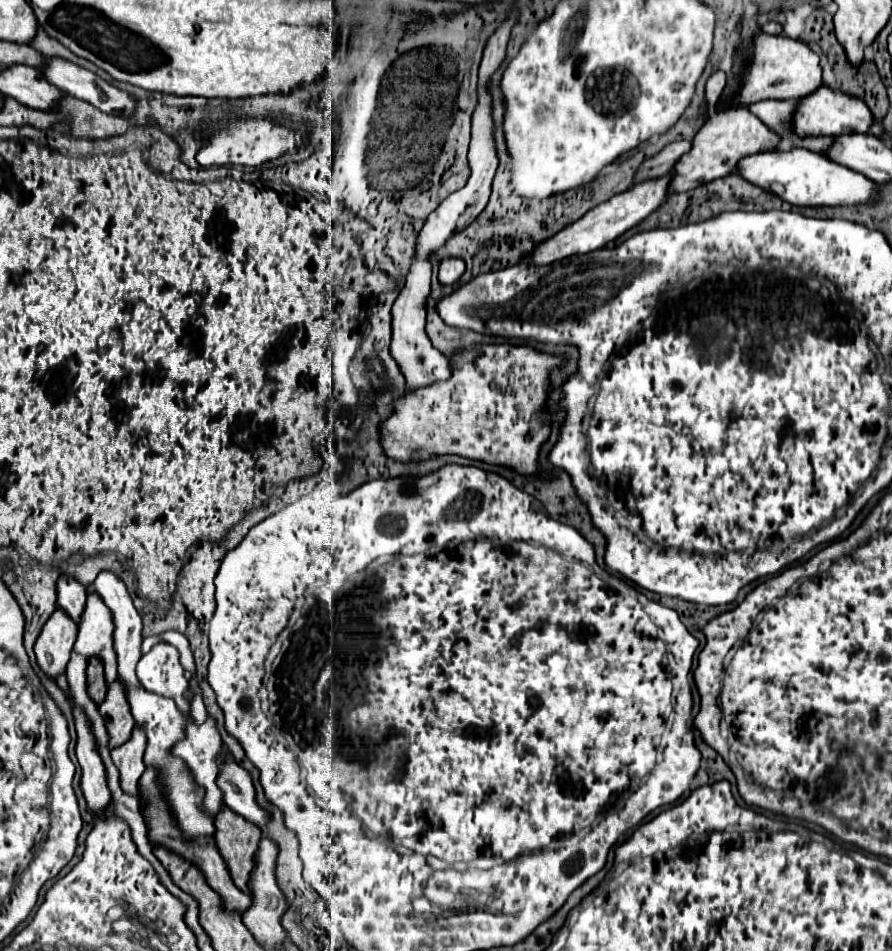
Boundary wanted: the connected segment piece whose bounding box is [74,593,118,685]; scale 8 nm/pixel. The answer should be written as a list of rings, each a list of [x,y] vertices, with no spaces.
[[[92,593],[88,595],[82,621],[78,623],[78,639],[74,643],[74,651],[84,655],[86,659],[98,655],[104,663],[106,671],[106,683],[116,681],[116,655],[112,647],[112,615],[110,609],[104,605],[104,601]]]

